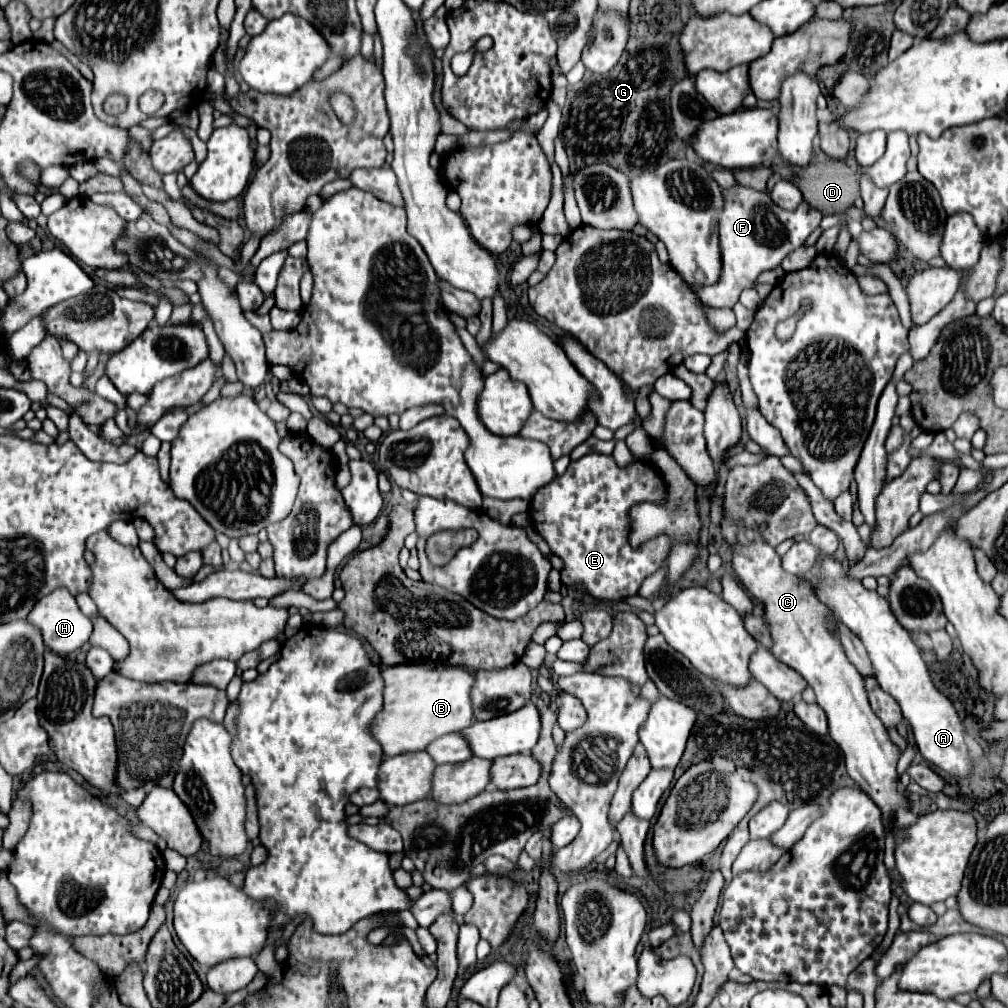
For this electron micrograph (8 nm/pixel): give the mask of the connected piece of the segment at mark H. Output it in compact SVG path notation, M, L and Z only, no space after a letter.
M58 588L52 594L40 598L34 604L34 608L32 608L32 612L28 614L26 620L30 624L34 624L34 628L40 630L42 640L46 642L48 650L52 650L58 656L68 656L70 652L82 648L88 642L90 634L92 634L92 622L90 622L90 618L80 612L74 596L66 588Z

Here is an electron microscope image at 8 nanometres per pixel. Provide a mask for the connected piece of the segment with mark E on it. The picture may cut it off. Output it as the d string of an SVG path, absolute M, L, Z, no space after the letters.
M590 452L580 460L572 460L562 476L556 476L550 484L542 486L530 502L530 516L538 534L550 544L550 550L564 560L562 584L570 586L580 582L594 598L600 600L622 600L636 594L644 578L654 574L664 562L668 552L668 538L658 538L644 544L640 550L632 550L628 544L628 510L640 502L662 502L662 498L666 498L664 494L666 486L652 466L634 462L628 468L618 468L612 456L598 452Z

